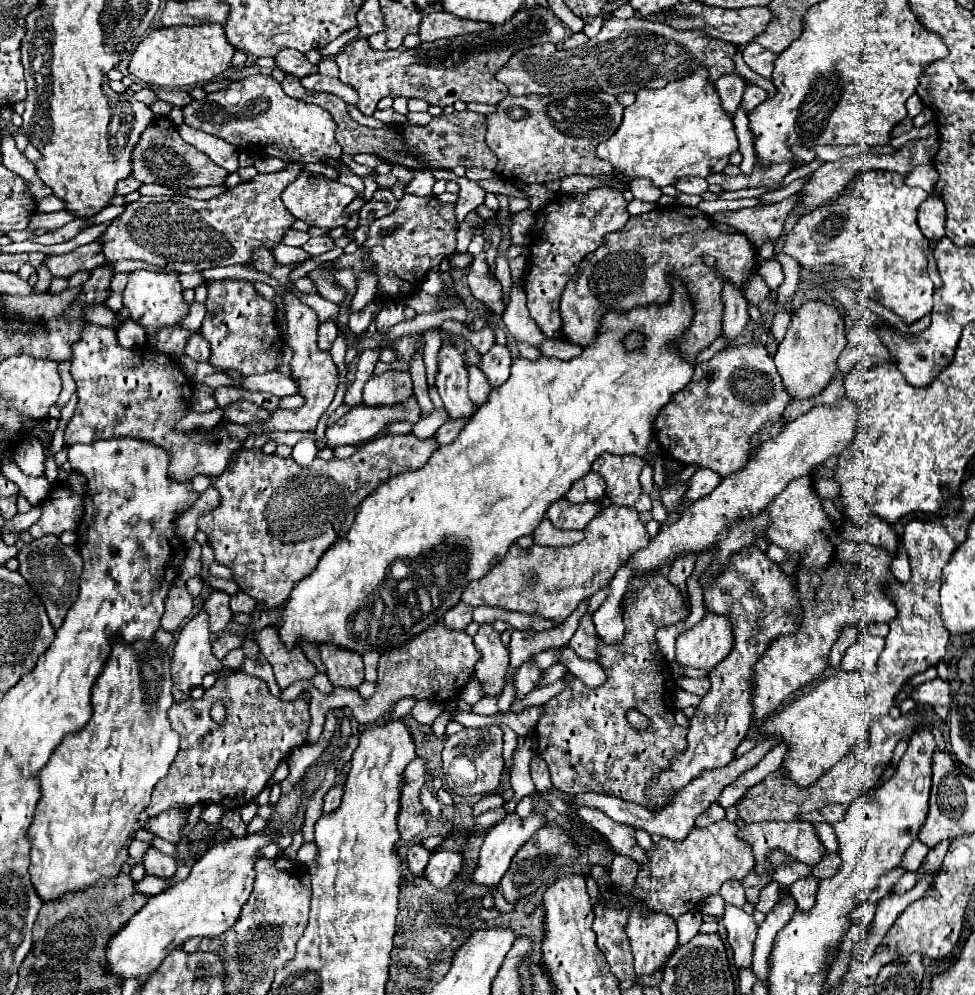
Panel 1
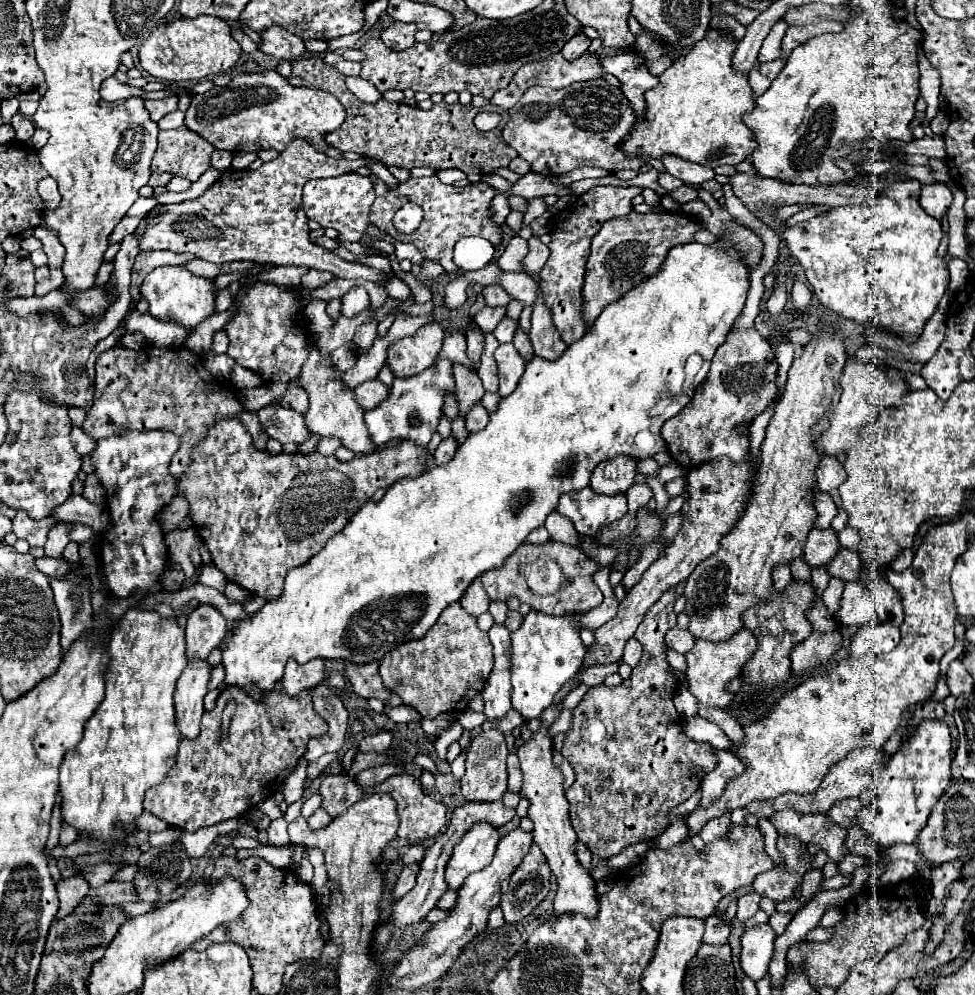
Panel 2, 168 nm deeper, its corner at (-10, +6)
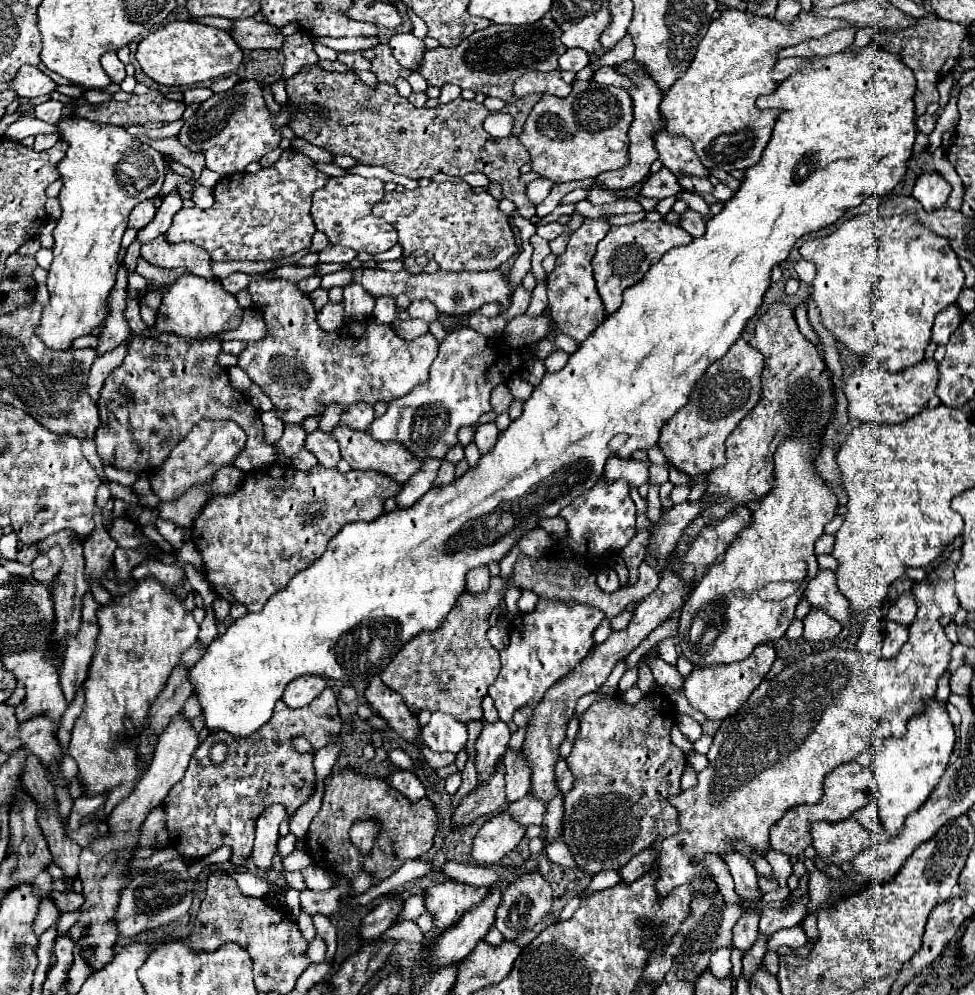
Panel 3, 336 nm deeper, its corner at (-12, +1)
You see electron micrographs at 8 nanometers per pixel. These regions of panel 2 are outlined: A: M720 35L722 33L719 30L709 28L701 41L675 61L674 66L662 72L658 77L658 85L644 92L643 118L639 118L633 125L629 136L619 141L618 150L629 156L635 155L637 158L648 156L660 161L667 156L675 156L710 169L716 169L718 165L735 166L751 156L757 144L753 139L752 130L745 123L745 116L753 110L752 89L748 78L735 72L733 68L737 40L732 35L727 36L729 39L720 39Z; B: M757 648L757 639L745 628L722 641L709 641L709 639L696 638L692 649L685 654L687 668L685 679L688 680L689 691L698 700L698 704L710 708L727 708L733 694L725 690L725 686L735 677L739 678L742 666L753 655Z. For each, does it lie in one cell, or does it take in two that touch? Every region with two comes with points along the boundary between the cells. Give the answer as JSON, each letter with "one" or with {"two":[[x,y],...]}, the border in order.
{"A":"one","B":"one"}

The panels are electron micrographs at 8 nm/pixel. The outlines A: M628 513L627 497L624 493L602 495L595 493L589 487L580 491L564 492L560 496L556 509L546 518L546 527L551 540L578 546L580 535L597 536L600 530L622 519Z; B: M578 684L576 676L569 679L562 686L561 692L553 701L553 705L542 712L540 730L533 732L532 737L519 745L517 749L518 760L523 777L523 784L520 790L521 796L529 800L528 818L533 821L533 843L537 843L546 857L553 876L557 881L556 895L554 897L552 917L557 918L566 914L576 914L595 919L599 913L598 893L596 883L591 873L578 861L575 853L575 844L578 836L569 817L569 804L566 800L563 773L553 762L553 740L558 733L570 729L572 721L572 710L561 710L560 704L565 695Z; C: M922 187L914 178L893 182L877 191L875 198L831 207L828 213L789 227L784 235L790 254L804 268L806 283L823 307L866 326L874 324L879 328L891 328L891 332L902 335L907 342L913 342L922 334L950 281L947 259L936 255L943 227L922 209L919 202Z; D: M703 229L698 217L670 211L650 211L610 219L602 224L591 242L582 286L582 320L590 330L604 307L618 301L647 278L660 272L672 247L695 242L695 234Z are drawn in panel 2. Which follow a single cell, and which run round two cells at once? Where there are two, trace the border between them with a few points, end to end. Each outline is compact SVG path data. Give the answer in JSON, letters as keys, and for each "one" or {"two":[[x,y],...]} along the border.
{"A":{"two":[[554,510],[563,515],[580,534]]},"B":{"two":[[561,710],[558,716],[546,728],[546,732],[551,738]]},"C":"one","D":"one"}

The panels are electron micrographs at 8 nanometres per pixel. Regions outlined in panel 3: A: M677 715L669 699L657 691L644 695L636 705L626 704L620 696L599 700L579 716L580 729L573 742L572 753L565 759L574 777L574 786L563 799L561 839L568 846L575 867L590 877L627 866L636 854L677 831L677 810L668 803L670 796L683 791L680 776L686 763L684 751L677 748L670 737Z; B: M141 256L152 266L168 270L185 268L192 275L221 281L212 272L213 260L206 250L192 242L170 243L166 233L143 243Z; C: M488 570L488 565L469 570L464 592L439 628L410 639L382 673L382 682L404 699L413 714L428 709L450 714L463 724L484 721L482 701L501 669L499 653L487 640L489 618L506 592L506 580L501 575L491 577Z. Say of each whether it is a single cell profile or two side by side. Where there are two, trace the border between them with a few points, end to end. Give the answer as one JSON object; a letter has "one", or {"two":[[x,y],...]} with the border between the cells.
{"A":"one","B":"one","C":{"two":[[491,577],[487,589],[481,593],[472,593],[465,589]]}}

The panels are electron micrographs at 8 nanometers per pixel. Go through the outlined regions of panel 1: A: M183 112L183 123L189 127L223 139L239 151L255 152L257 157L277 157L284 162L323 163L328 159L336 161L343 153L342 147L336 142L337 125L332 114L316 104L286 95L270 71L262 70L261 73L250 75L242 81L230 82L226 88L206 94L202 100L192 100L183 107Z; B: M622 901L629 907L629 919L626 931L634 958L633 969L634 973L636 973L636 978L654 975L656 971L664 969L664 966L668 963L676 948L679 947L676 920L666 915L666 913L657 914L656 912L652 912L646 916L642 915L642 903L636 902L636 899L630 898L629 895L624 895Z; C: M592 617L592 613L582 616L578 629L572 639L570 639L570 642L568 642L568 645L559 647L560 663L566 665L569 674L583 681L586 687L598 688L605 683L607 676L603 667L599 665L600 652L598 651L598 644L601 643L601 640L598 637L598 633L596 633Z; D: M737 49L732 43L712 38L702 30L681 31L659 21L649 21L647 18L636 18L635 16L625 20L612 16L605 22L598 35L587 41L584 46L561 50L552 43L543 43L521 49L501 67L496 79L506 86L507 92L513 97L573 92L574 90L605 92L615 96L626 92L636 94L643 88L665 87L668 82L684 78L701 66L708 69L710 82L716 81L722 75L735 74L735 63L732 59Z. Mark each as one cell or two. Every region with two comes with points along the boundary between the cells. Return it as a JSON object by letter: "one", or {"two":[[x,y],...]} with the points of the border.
{"A":"one","B":"one","C":{"two":[[567,646],[580,658],[594,661],[598,664]]},"D":"one"}

